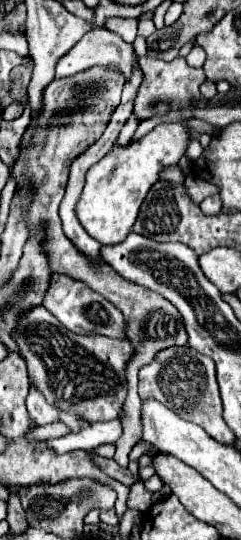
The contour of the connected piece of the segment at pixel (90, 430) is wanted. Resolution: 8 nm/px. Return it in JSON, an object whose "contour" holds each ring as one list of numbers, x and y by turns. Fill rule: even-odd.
{"contour":[[119,420,83,424,79,434,67,434,61,438,45,440,47,450,53,454,65,454,71,450,95,450,101,444,115,444,123,434,123,426]]}

